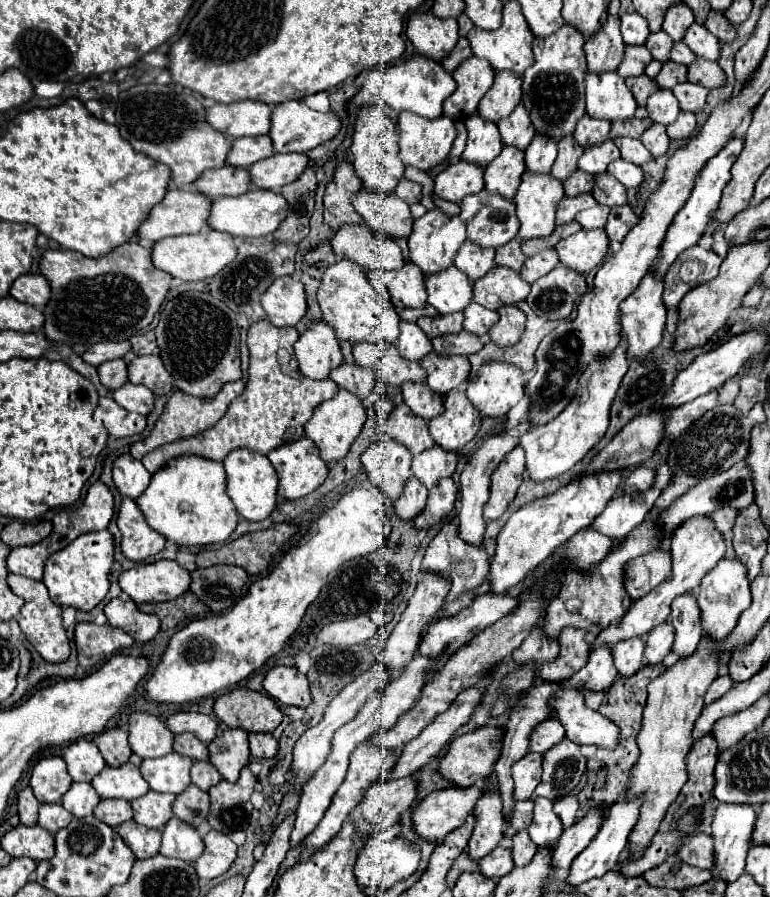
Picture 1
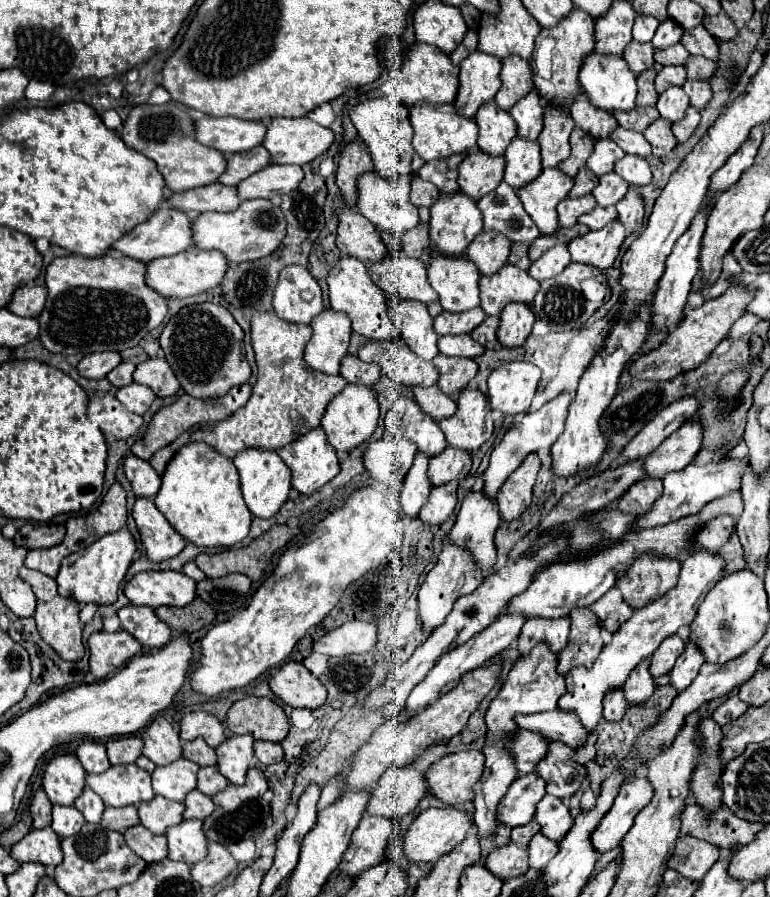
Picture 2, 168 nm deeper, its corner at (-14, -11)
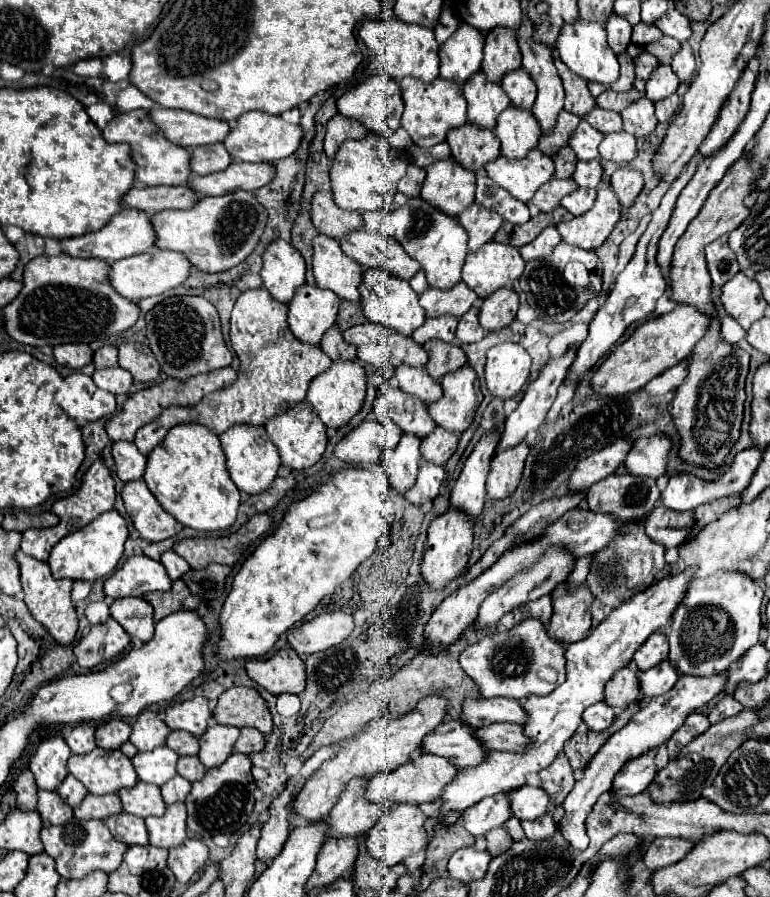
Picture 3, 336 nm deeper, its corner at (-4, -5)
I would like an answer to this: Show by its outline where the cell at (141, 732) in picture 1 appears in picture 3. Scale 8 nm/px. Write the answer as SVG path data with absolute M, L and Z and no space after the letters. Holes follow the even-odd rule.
M145 710L137 716L129 742L135 744L137 750L153 750L165 744L167 734L169 734L169 726L163 720L159 720L155 712Z

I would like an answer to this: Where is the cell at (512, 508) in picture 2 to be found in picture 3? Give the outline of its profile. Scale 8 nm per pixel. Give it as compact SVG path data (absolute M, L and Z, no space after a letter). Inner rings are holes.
M523 440L513 448L497 452L491 460L491 470L487 476L489 498L507 498L517 488L521 480L521 470L529 454L529 444Z

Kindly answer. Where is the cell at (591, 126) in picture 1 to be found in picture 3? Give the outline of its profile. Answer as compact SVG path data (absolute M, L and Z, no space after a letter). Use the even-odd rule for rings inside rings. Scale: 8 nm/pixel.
M559 54L555 56L555 66L561 74L563 80L563 88L565 88L565 110L577 114L579 118L583 118L583 114L587 114L593 106L595 106L595 98L591 96L585 78L573 74L559 58Z

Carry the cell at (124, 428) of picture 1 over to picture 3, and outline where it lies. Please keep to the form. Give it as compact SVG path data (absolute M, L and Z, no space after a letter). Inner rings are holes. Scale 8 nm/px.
M73 372L63 378L63 384L57 388L55 402L81 426L85 422L99 420L105 414L113 414L117 408L115 396L107 390L95 386L91 376Z

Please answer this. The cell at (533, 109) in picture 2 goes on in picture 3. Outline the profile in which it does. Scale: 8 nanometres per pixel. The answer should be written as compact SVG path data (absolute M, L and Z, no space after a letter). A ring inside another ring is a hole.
M515 68L505 74L505 78L501 80L501 86L505 94L509 94L513 106L525 108L525 110L533 108L537 90L535 90L535 82L531 80L529 72L525 72L523 68Z

